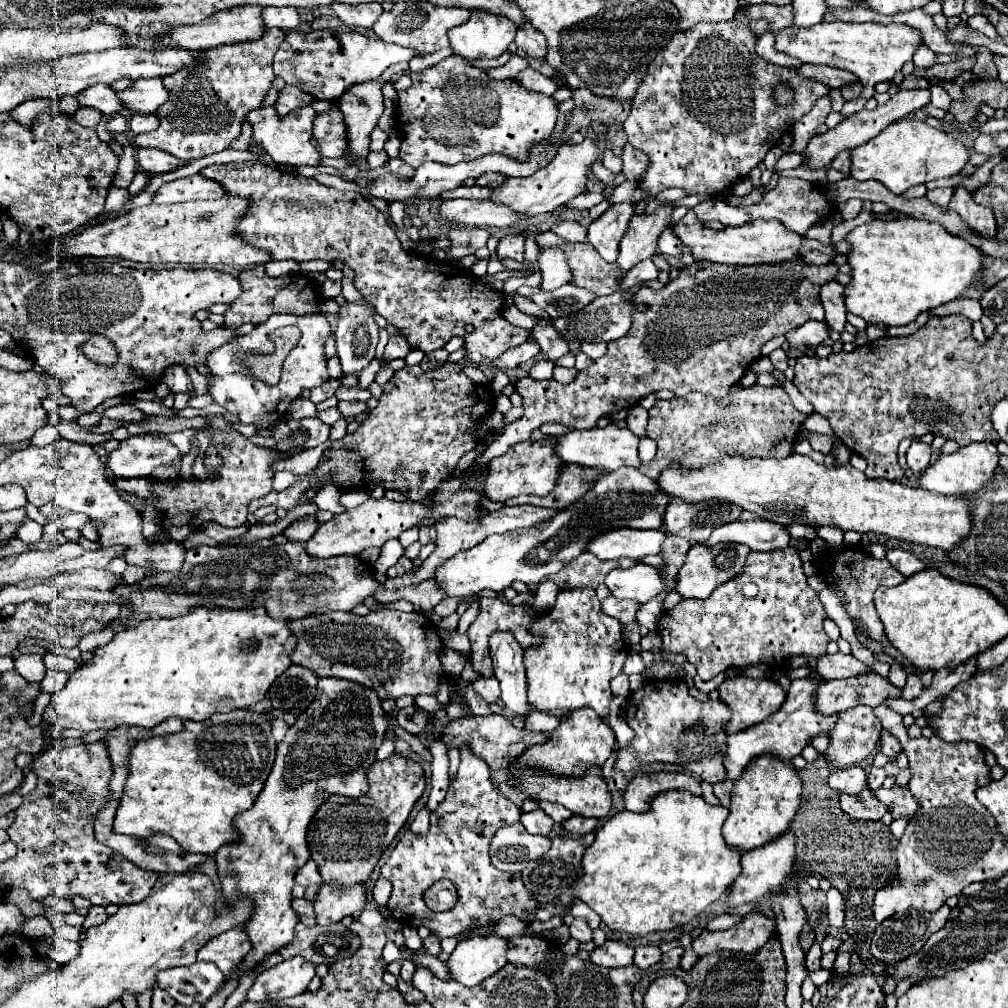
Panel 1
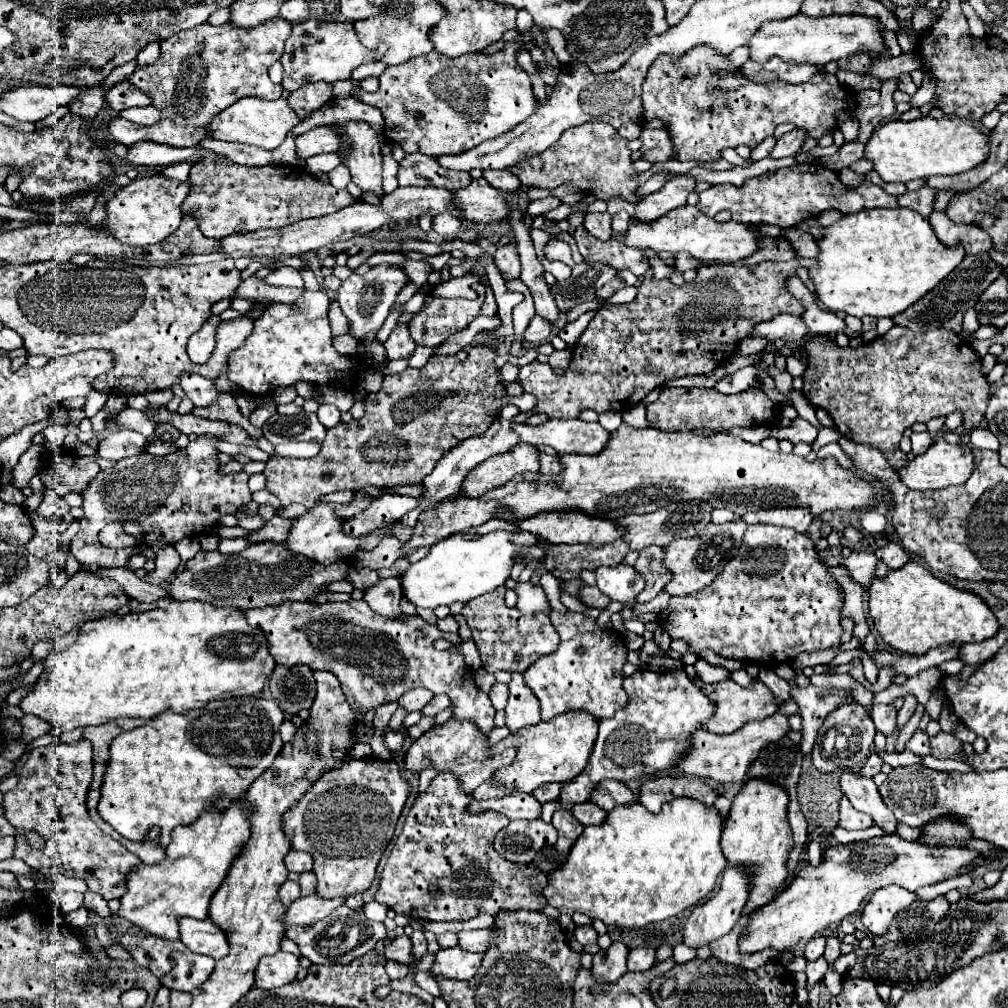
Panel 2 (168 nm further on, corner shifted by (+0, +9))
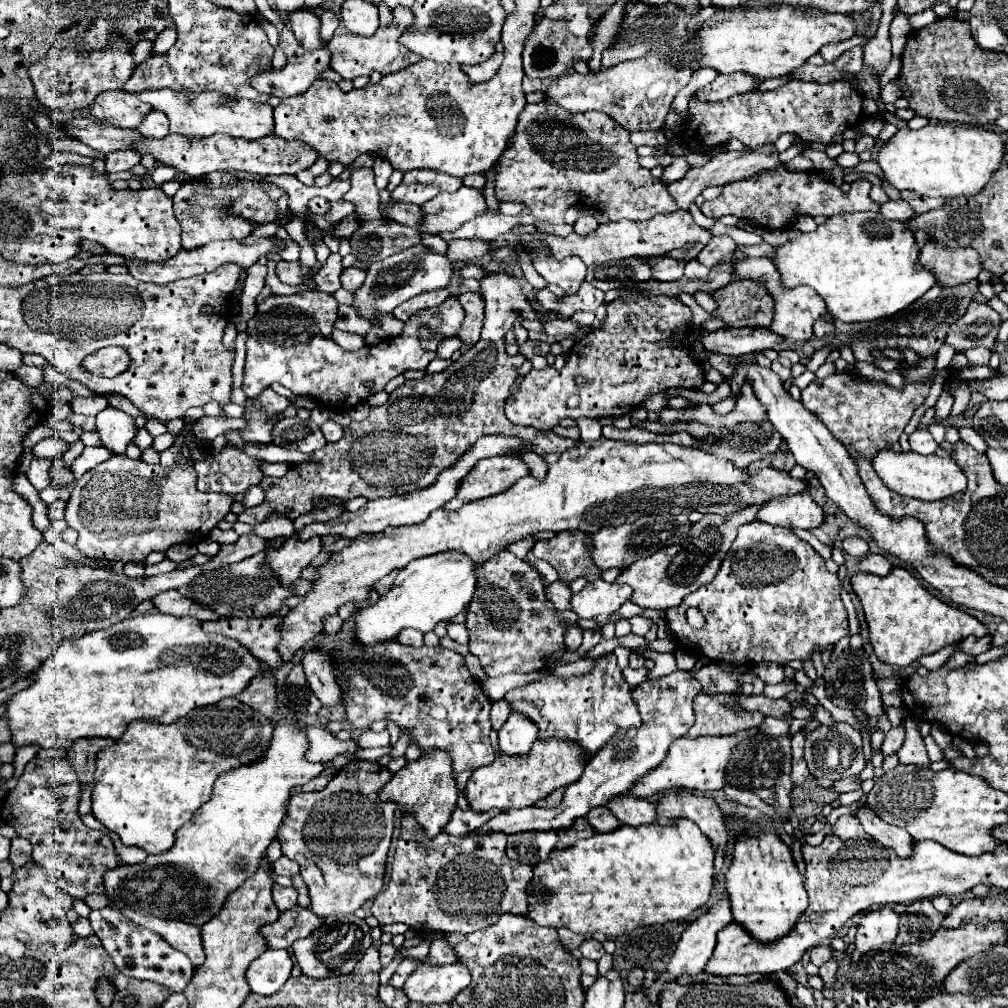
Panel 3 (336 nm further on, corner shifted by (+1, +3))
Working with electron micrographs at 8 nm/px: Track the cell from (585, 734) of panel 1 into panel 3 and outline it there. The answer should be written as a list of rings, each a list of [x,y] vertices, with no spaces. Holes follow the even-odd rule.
[[[548,738],[548,742],[536,740],[530,754],[516,758],[508,754],[500,754],[492,764],[480,768],[478,778],[476,772],[472,772],[464,788],[464,794],[468,798],[470,808],[476,812],[486,812],[492,808],[498,810],[526,808],[526,806],[534,806],[538,798],[548,796],[556,788],[562,786],[566,788],[572,782],[576,782],[584,772],[584,766],[586,766],[584,754],[580,754],[580,750],[576,750],[576,746],[572,746],[570,742],[560,742],[556,738]]]

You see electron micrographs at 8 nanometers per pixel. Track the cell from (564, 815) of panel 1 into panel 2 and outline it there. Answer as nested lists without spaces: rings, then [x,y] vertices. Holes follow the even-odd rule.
[[[545,784],[545,786],[541,786],[537,792],[533,792],[533,796],[543,804],[543,802],[549,802],[549,800],[557,800],[560,792],[561,784]]]

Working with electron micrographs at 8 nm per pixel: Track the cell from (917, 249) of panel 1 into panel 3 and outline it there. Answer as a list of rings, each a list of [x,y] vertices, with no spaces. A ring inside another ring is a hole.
[[[850,212],[832,216],[824,224],[820,224],[814,232],[800,234],[788,240],[784,246],[778,246],[774,262],[778,264],[782,286],[794,288],[806,284],[814,288],[824,298],[828,314],[834,320],[872,322],[904,310],[938,282],[936,274],[918,266],[918,254],[920,254],[918,242],[904,222],[900,220],[890,222],[880,212]]]

